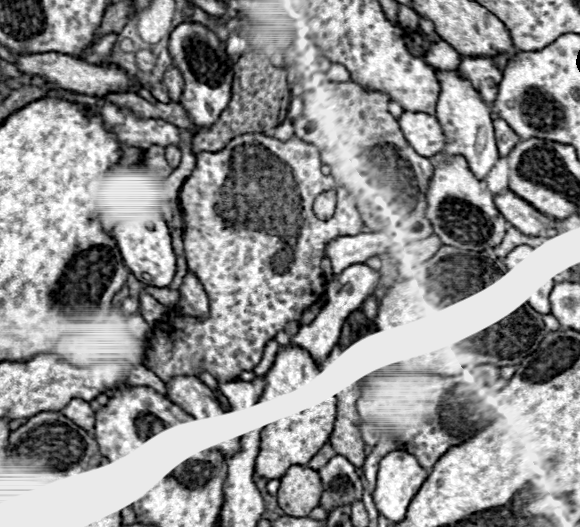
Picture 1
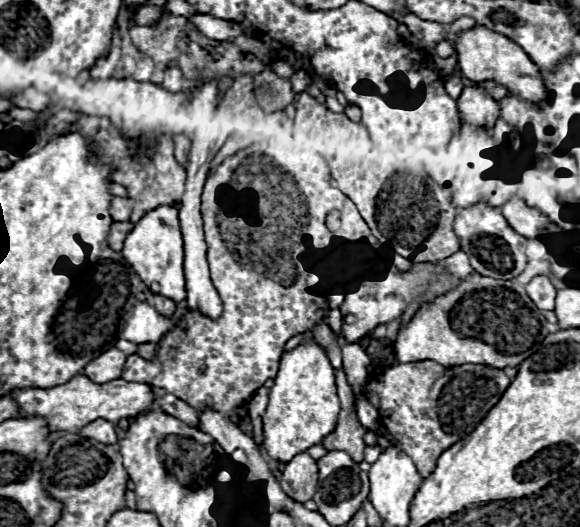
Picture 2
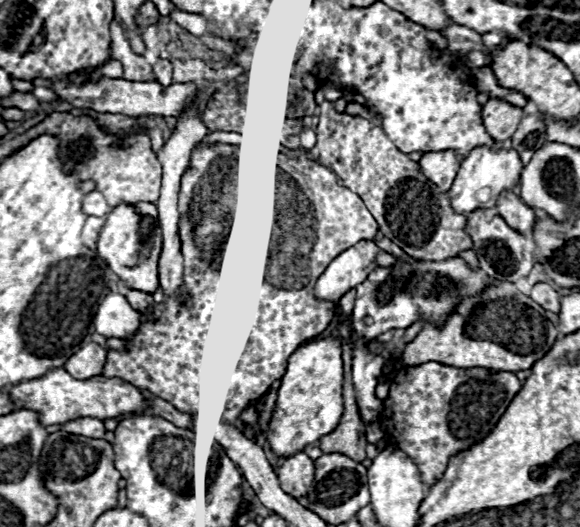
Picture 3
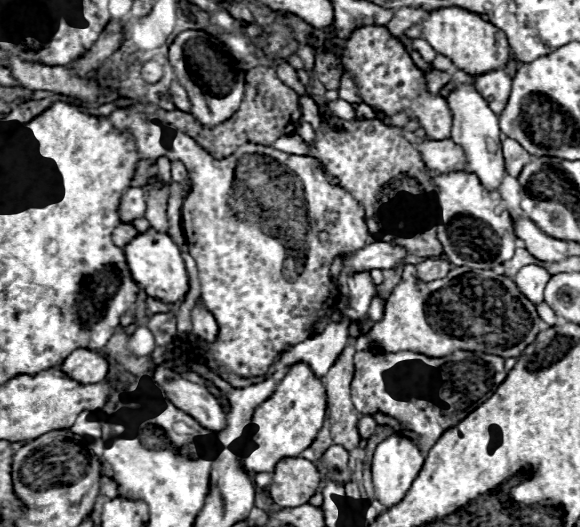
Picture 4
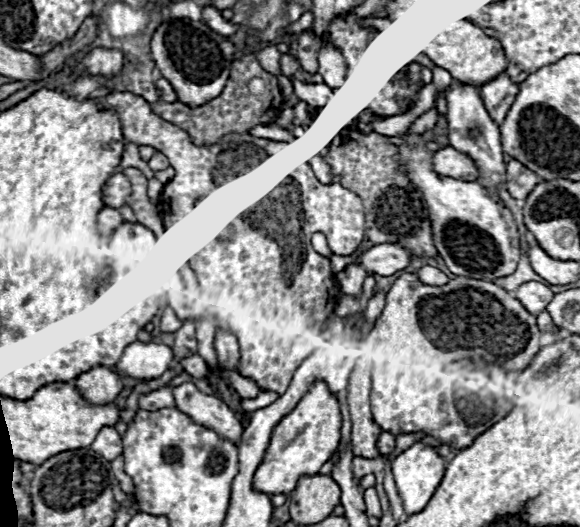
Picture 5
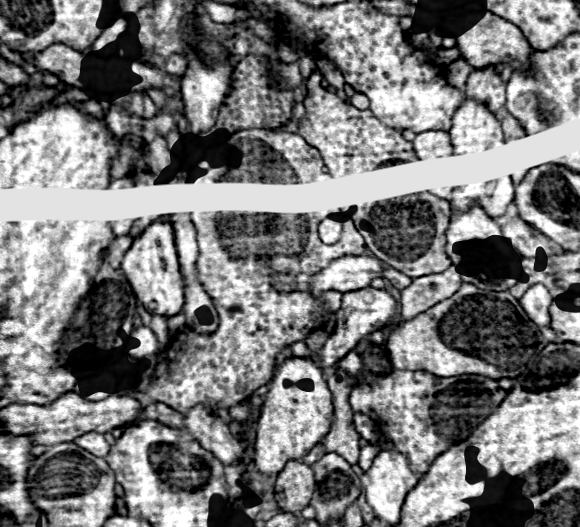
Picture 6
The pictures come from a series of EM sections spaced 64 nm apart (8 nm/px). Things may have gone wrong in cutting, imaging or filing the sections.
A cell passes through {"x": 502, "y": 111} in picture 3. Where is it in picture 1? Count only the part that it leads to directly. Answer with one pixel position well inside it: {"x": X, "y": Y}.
{"x": 482, "y": 73}

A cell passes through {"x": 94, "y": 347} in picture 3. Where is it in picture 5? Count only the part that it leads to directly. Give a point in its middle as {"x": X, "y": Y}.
{"x": 103, "y": 384}

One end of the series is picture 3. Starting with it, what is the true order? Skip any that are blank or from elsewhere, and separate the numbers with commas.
3, 2, 6, 1, 4, 5

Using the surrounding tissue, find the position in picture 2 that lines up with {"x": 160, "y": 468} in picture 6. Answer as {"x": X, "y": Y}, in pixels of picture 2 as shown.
{"x": 165, "y": 457}

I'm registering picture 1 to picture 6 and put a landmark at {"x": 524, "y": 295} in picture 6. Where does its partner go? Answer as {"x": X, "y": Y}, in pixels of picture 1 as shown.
{"x": 509, "y": 258}

